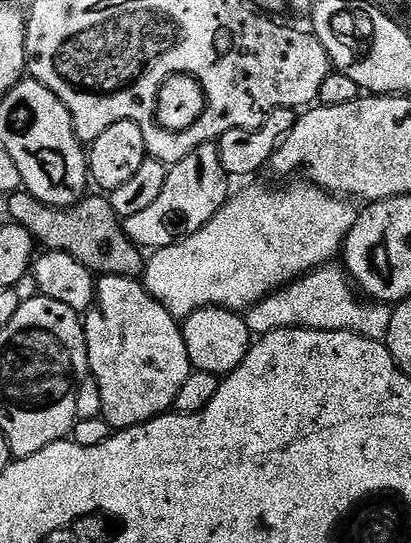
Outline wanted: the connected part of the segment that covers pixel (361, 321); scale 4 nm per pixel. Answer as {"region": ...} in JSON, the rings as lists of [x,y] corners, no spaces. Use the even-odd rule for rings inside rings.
{"region":[[[326,266],[269,293],[264,300],[248,309],[244,317],[250,333],[258,337],[284,328],[314,328],[320,332],[357,332],[363,338],[384,341],[387,330],[391,330],[393,308],[384,302],[373,302],[370,308],[364,308],[356,295],[358,293],[344,267]]]}

